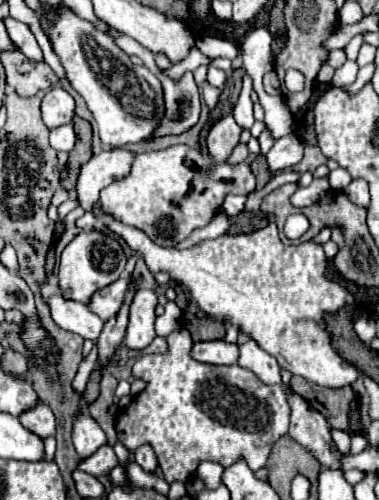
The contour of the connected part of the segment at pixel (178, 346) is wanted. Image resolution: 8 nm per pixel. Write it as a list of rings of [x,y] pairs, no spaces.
[[[176,328],[176,330],[166,338],[166,342],[168,342],[168,350],[166,350],[164,354],[146,354],[146,356],[142,356],[142,358],[138,358],[136,364],[132,366],[134,378],[144,380],[144,382],[146,382],[146,388],[128,404],[128,408],[122,408],[122,410],[118,412],[118,416],[116,416],[116,436],[118,436],[118,440],[120,440],[128,450],[136,450],[140,444],[150,444],[150,446],[154,448],[154,452],[156,452],[158,464],[160,464],[160,468],[162,468],[162,472],[164,472],[164,478],[166,478],[168,482],[174,482],[174,480],[186,482],[186,478],[196,472],[196,468],[198,468],[198,464],[200,464],[202,460],[218,462],[218,464],[222,464],[222,466],[226,468],[226,466],[232,466],[240,456],[244,456],[246,462],[248,462],[248,466],[250,466],[252,470],[260,470],[260,468],[266,464],[266,460],[268,460],[272,442],[278,440],[280,436],[284,436],[284,434],[288,432],[290,404],[288,404],[286,388],[284,388],[284,386],[266,386],[266,384],[262,384],[254,374],[250,374],[250,370],[240,368],[238,364],[232,364],[232,366],[212,366],[212,364],[202,364],[202,362],[194,360],[194,358],[190,356],[190,350],[192,350],[194,342],[192,342],[190,332],[188,332],[186,328]]]

